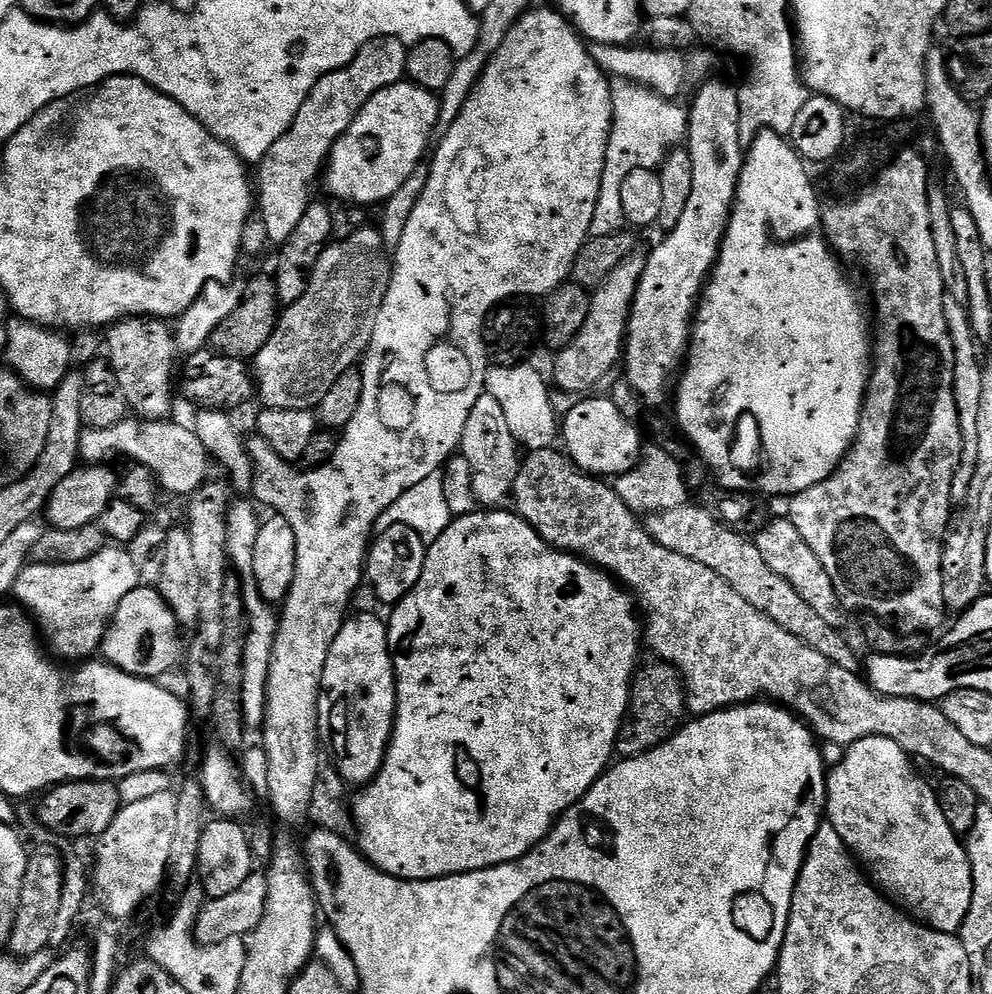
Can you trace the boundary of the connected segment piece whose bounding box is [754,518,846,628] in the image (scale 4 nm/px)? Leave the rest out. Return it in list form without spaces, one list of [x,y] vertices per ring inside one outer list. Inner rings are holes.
[[[769,519],[768,523],[755,533],[754,542],[758,546],[758,554],[762,554],[766,566],[778,574],[778,578],[786,578],[794,590],[798,590],[798,595],[802,597],[820,615],[830,626],[840,628],[843,625],[844,616],[846,617],[845,608],[840,605],[838,594],[830,582],[830,574],[826,574],[826,566],[818,562],[818,554],[806,546],[806,538],[798,534],[798,530],[792,525],[791,519],[784,520]]]

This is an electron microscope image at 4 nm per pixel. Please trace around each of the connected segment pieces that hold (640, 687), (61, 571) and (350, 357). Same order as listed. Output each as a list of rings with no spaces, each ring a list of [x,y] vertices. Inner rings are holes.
[[[652,658],[649,661],[649,664],[641,663],[632,678],[628,713],[624,715],[624,722],[616,736],[615,755],[620,758],[641,756],[662,746],[674,733],[680,731],[686,716],[686,693],[680,673],[665,660]]]
[[[105,546],[94,558],[70,566],[29,563],[18,574],[14,596],[20,599],[19,607],[27,610],[38,625],[47,647],[61,661],[84,662],[101,651],[109,620],[122,598],[140,583],[140,575],[127,550]]]
[[[367,226],[358,230],[358,234],[350,234],[350,238],[329,243],[325,247],[308,280],[306,294],[302,294],[298,302],[287,305],[279,313],[270,342],[262,346],[255,358],[254,388],[264,408],[315,409],[322,402],[322,398],[330,394],[334,382],[338,382],[338,378],[342,378],[346,370],[361,363],[364,351],[367,350],[370,338],[374,334],[374,322],[378,318],[378,310],[382,306],[384,295],[388,292],[391,277],[390,256],[380,232],[375,227]]]

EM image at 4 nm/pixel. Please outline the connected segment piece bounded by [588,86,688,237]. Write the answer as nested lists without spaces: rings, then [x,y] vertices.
[[[624,86],[621,92],[617,91],[612,97],[612,132],[608,135],[608,145],[606,146],[606,162],[602,170],[602,178],[600,179],[600,202],[594,206],[594,218],[590,222],[590,230],[588,231],[589,237],[593,236],[609,236],[615,232],[621,231],[625,227],[626,221],[622,214],[622,182],[626,182],[626,174],[630,174],[639,168],[650,168],[653,170],[659,169],[660,165],[664,163],[664,159],[668,156],[669,152],[679,149],[685,143],[688,135],[688,114],[682,107],[679,108],[679,103],[671,100],[665,100],[663,96],[653,92],[650,88],[643,86]]]

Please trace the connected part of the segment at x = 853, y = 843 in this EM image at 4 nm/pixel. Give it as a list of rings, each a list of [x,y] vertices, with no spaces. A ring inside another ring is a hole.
[[[871,736],[847,745],[841,764],[832,766],[827,773],[826,820],[838,830],[838,838],[842,838],[883,895],[914,914],[919,923],[939,932],[956,934],[964,924],[972,901],[968,850],[961,837],[950,830],[950,822],[946,822],[946,814],[942,814],[942,806],[938,806],[936,788],[916,773],[915,766],[913,757],[890,738]]]

